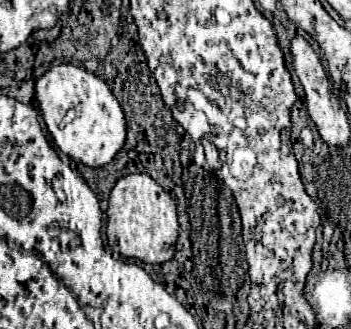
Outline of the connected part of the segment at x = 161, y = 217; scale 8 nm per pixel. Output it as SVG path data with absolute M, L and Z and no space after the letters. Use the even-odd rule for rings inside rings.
M131 173L115 183L109 195L107 227L105 227L109 247L115 253L127 259L141 259L145 263L165 263L175 253L177 231L179 223L177 223L175 201L147 173Z

